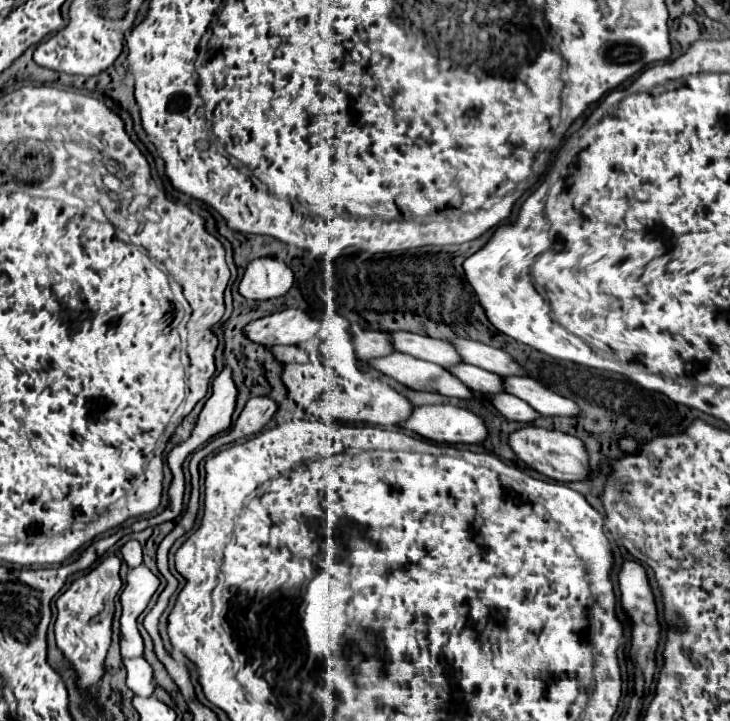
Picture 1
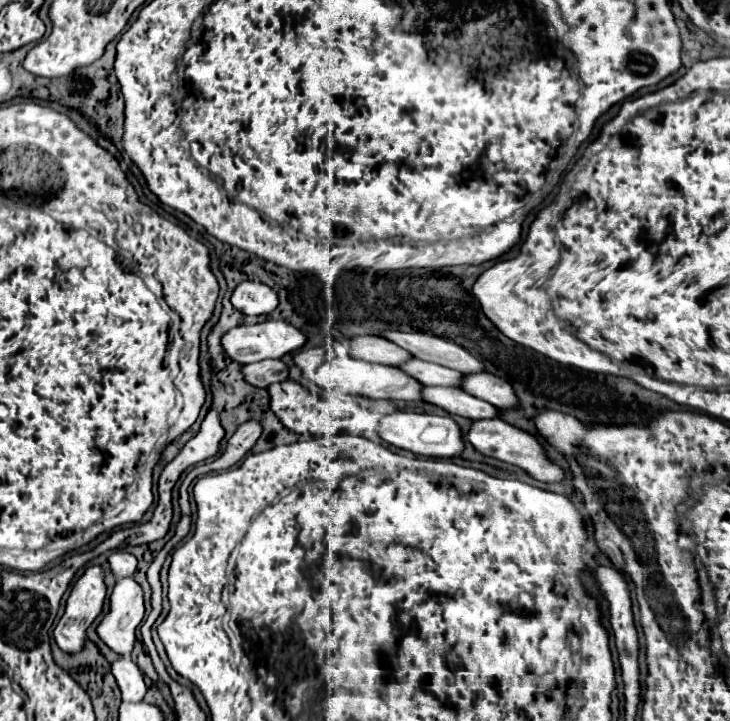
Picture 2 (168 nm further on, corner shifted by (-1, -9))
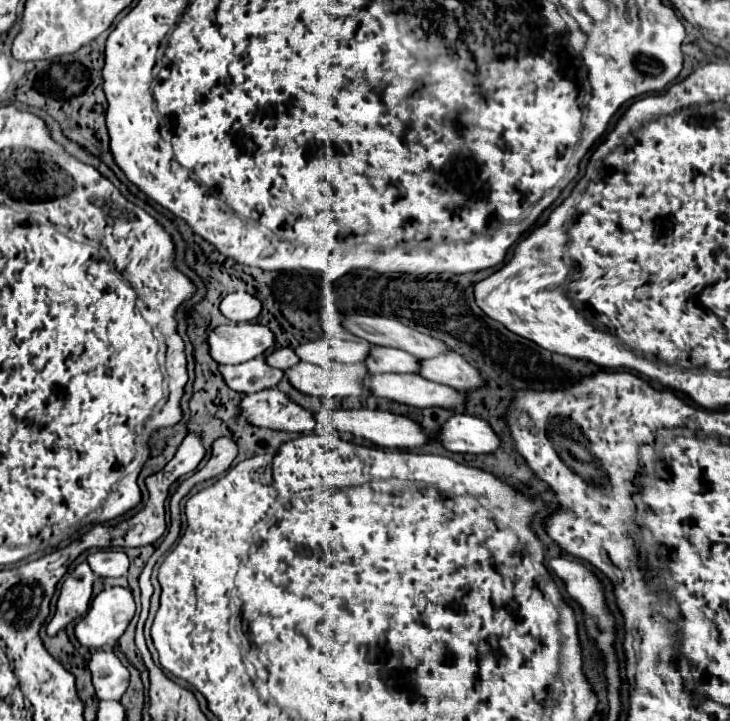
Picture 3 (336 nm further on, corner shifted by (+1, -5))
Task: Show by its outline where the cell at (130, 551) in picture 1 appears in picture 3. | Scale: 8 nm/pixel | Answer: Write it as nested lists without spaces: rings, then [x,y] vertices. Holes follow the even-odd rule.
[[[96,551],[88,555],[88,565],[98,577],[122,577],[128,573],[128,555],[124,551]]]

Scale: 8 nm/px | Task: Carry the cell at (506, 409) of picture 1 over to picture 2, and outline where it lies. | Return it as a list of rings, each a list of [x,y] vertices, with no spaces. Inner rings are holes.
[[[422,387],[422,401],[436,405],[450,415],[460,415],[472,421],[498,417],[498,409],[494,405],[476,399],[458,387]]]

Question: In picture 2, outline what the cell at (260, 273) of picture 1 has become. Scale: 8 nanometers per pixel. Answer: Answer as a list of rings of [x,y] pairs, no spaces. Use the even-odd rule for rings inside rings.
[[[244,281],[240,283],[232,297],[230,297],[234,309],[238,309],[240,313],[252,317],[252,315],[268,315],[270,311],[276,309],[278,305],[278,297],[276,293],[266,287],[260,281]]]

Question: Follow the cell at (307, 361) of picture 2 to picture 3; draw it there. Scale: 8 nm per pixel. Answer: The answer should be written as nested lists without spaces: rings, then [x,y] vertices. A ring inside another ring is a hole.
[[[276,349],[272,355],[266,357],[266,361],[268,361],[268,365],[274,365],[282,371],[288,371],[296,363],[300,363],[300,357],[296,355],[294,349]]]

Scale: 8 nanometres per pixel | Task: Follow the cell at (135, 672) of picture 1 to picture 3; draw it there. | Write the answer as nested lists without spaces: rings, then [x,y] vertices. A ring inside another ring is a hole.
[[[96,651],[90,659],[90,671],[100,699],[122,699],[130,685],[130,671],[112,651]]]

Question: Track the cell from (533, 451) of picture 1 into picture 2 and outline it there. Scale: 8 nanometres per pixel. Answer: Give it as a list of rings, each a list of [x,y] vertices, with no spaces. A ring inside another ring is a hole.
[[[480,419],[480,421],[474,421],[470,431],[468,431],[468,441],[472,443],[472,447],[486,455],[486,457],[494,457],[494,459],[500,459],[500,461],[506,461],[506,463],[512,463],[516,467],[522,467],[526,473],[530,473],[534,479],[538,481],[560,481],[564,477],[564,471],[550,463],[544,455],[544,447],[536,441],[534,435],[530,433],[524,433],[520,429],[514,429],[510,423],[502,421],[502,419]]]

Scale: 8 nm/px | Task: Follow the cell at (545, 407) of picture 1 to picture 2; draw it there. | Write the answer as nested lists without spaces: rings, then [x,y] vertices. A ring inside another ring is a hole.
[[[468,373],[462,377],[462,391],[492,403],[498,409],[514,409],[518,407],[518,397],[512,385],[492,373]]]

